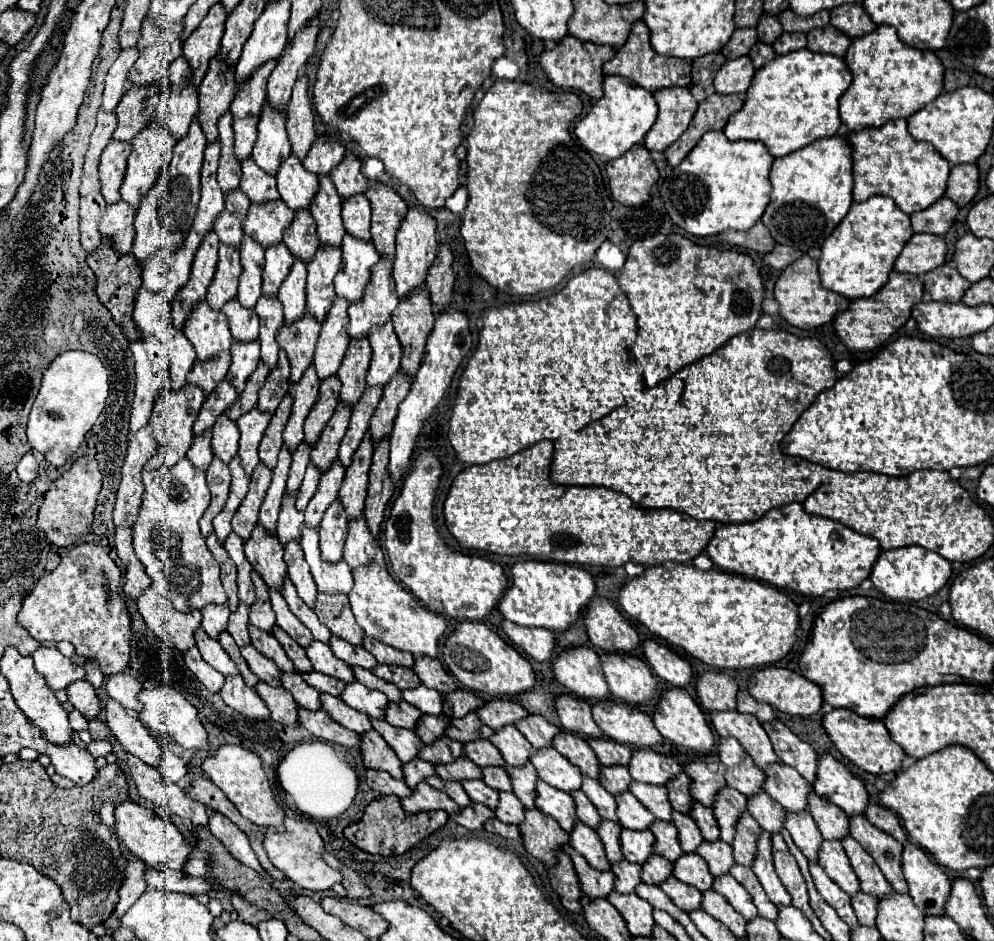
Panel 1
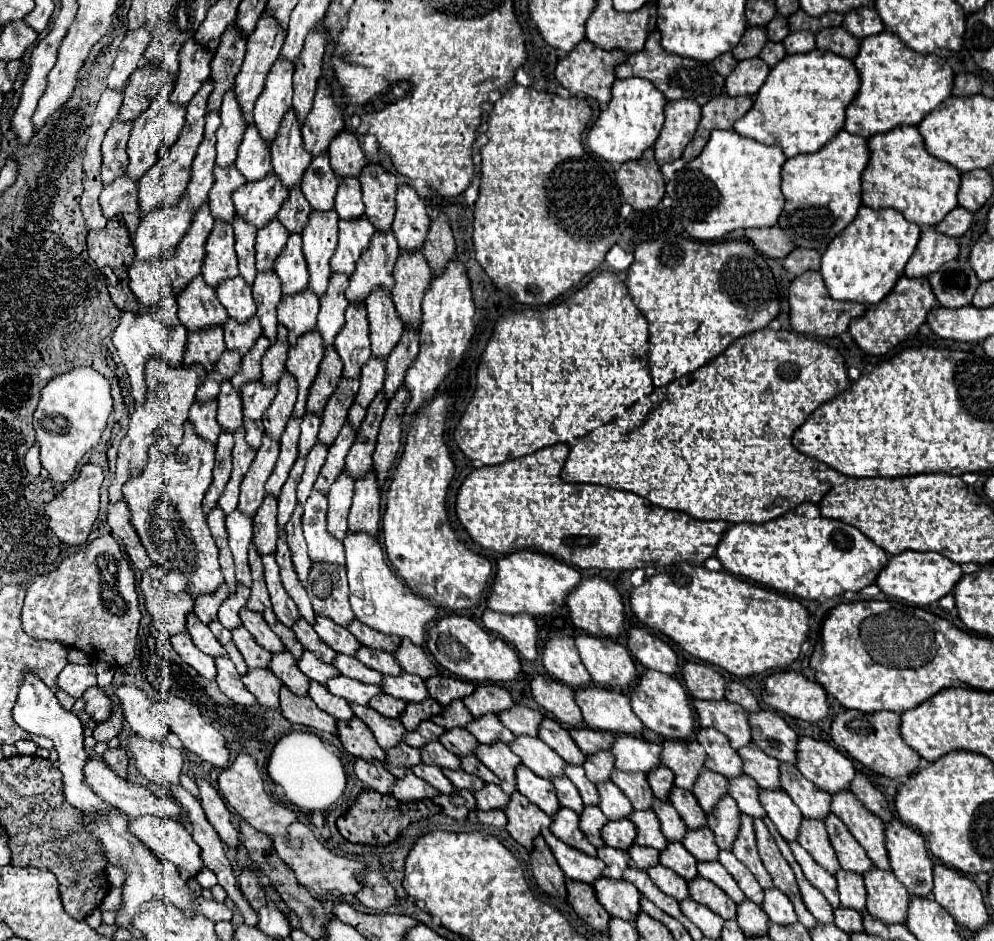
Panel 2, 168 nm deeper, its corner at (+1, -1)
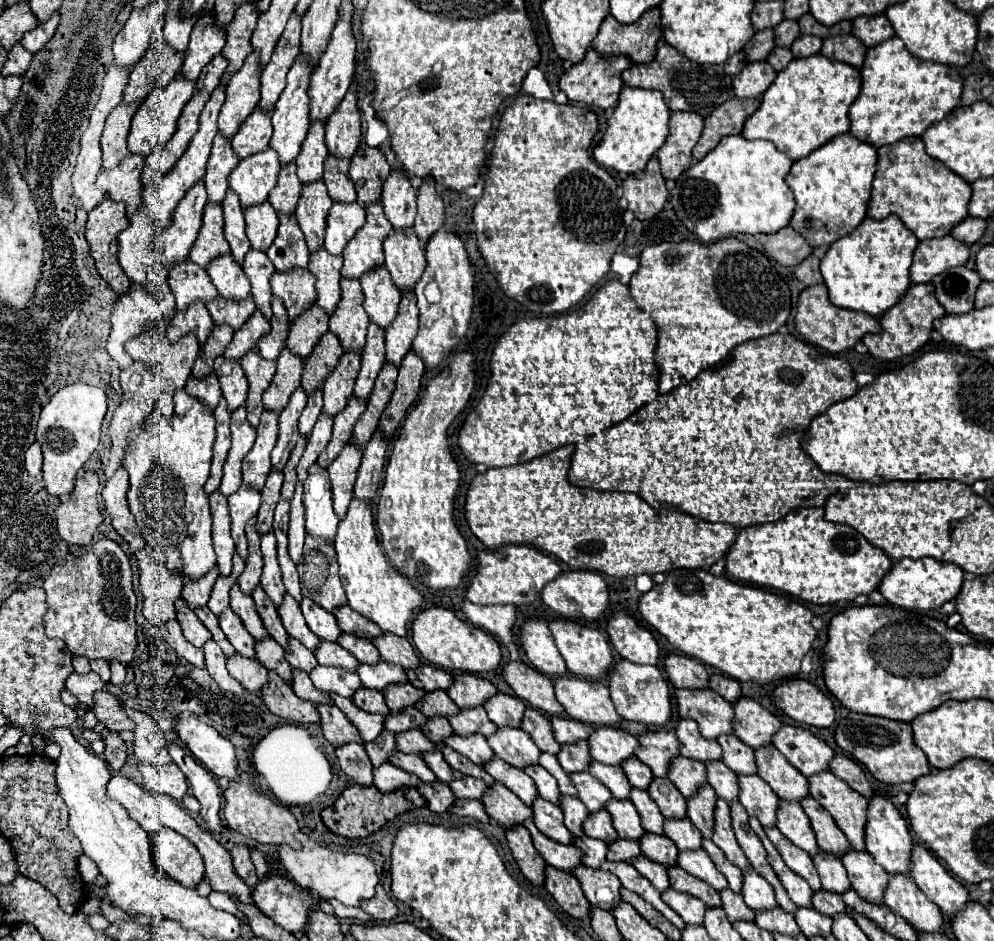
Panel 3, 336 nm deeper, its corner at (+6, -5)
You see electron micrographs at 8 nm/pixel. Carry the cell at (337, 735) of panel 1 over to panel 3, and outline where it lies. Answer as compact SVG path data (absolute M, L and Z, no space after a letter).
M268 672L268 682L262 688L262 700L268 710L280 718L292 720L294 724L316 724L320 714L312 702L300 700L294 690L274 672Z

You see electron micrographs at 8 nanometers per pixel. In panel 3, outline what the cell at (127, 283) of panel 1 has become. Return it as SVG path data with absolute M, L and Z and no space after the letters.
M104 198L96 210L92 210L88 214L88 224L86 224L86 240L90 244L92 250L92 258L96 260L96 268L100 272L100 276L112 286L112 290L116 290L116 294L124 294L124 290L128 290L130 280L124 274L122 266L118 264L118 234L122 230L126 230L130 226L128 218L126 218L126 206L122 202L114 202L112 198Z

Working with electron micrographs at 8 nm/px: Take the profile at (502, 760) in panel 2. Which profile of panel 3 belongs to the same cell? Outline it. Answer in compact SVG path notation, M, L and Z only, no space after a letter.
M450 734L448 740L444 740L444 744L454 748L456 752L464 754L466 758L470 758L472 762L476 762L480 766L486 764L494 756L492 748L488 746L488 742L486 742L486 738L482 734L468 734L468 736Z

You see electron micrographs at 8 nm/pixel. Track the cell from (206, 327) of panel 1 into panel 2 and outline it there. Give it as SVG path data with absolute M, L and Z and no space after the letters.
M197 276L179 294L177 304L179 304L179 320L189 332L223 326L229 318L227 310L217 300L213 288L207 286L201 276Z

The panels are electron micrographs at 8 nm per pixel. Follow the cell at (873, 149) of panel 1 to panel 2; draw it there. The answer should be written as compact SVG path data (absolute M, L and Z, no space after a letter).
M897 126L885 134L877 134L869 138L869 164L861 178L863 204L869 208L895 208L909 222L915 222L919 226L933 226L941 222L941 218L945 218L945 214L957 206L959 178L961 178L961 172L957 172L955 166L949 166L949 162L941 162L939 158L933 158L925 150L923 138L915 126Z

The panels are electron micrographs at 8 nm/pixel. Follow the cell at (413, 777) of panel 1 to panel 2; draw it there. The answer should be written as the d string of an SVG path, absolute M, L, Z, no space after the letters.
M401 742L399 746L387 750L387 760L383 762L383 766L395 776L395 778L403 778L405 772L413 766L421 764L421 754L417 748L407 746L405 742Z

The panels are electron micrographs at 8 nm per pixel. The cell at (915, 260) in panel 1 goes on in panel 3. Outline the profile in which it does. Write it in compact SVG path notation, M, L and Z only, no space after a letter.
M952 236L922 240L918 242L918 248L914 252L910 278L914 284L930 282L936 274L948 268L964 266L968 258L970 258L968 246Z

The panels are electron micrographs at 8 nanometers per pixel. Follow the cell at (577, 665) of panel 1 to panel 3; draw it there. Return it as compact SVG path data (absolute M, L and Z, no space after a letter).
M526 620L520 628L520 646L522 646L528 662L536 670L540 670L552 678L568 674L568 668L556 648L556 644L552 642L552 634L550 634L546 622Z

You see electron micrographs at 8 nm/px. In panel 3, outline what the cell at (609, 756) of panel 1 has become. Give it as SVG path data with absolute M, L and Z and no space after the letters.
M552 716L550 724L552 724L554 738L560 744L586 740L590 736L590 732L594 730L590 724L582 724L582 722L576 722L572 718L560 718L560 716Z

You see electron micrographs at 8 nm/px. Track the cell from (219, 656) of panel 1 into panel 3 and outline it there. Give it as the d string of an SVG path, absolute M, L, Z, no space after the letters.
M178 598L176 600L176 616L178 616L178 622L182 626L182 632L184 636L198 648L204 646L204 642L208 642L212 636L208 634L208 628L198 620L198 616L192 612L192 608L188 608L188 604Z

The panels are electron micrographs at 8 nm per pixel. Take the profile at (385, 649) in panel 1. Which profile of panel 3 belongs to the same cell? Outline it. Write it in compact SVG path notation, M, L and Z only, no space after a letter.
M348 604L340 606L340 610L334 610L334 616L342 632L348 632L360 638L368 638L368 640L382 634L382 630L374 622L368 622L368 618L364 618L362 614L356 614Z

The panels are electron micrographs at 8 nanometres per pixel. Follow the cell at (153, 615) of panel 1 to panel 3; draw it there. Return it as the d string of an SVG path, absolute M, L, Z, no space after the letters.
M144 546L136 552L140 568L140 592L144 596L142 614L154 626L176 618L174 602L180 598L184 578L180 572L166 568L166 554Z

